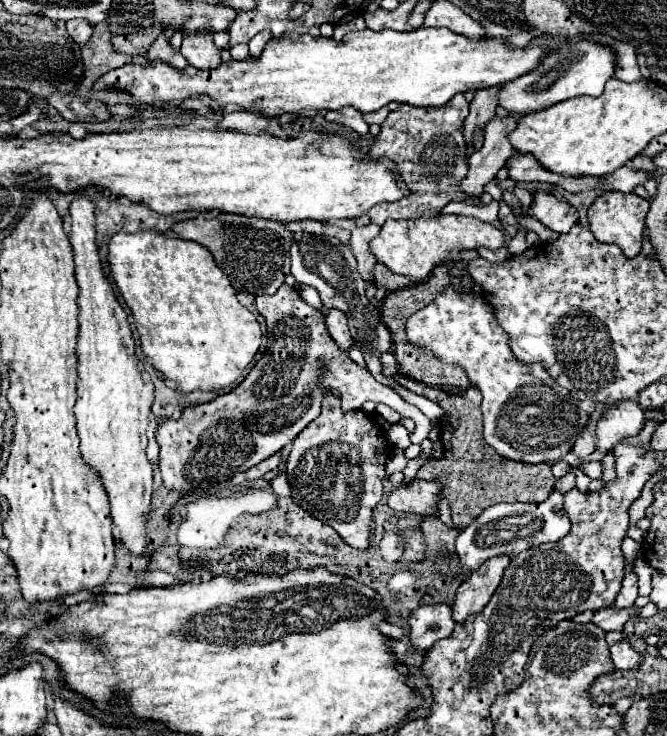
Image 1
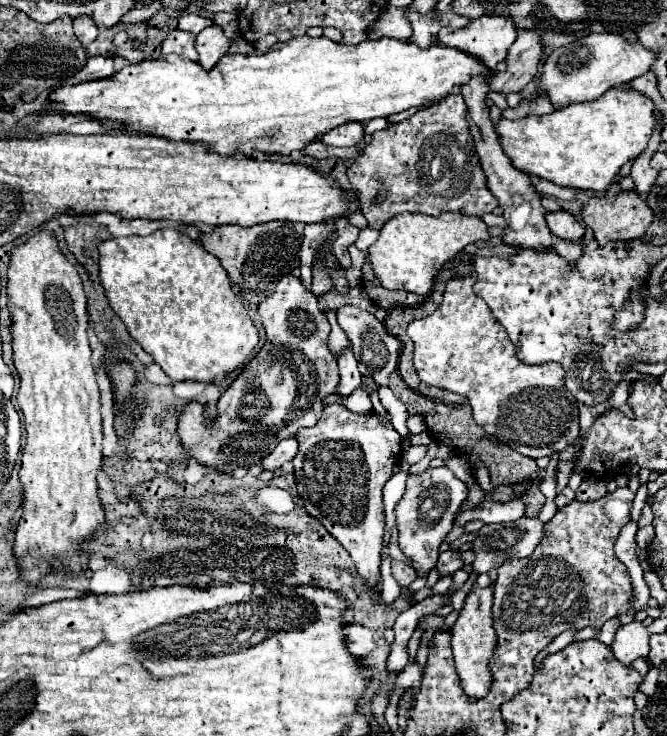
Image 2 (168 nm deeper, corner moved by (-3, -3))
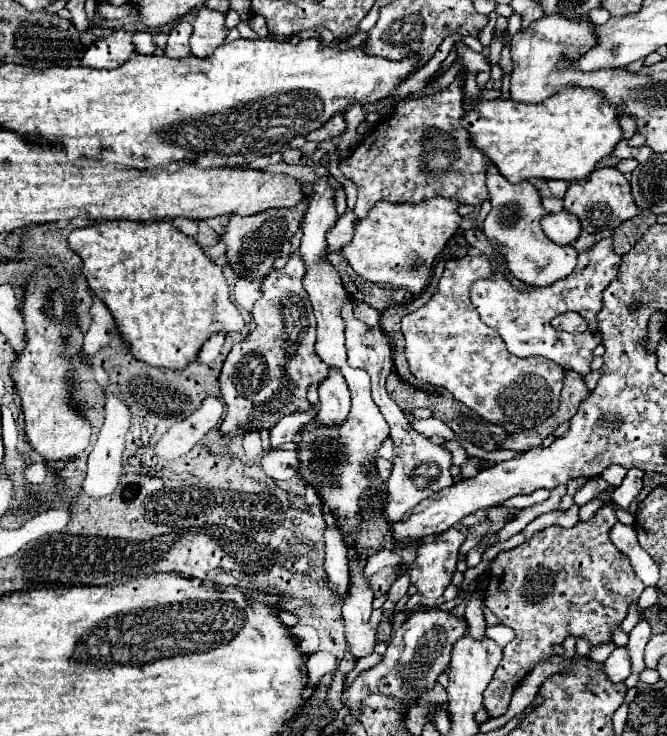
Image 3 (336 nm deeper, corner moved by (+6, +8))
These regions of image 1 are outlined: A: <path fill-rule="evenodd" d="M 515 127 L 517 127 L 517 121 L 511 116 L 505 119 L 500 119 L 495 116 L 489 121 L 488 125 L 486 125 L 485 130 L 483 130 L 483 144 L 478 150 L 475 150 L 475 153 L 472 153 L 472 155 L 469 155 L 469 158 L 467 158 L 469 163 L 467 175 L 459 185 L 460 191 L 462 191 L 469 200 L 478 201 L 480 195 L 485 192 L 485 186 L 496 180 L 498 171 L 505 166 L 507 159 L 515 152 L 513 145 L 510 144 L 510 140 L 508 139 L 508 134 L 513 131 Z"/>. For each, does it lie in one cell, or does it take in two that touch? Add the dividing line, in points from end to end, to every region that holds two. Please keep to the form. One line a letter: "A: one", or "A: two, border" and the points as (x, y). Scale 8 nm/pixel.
A: one

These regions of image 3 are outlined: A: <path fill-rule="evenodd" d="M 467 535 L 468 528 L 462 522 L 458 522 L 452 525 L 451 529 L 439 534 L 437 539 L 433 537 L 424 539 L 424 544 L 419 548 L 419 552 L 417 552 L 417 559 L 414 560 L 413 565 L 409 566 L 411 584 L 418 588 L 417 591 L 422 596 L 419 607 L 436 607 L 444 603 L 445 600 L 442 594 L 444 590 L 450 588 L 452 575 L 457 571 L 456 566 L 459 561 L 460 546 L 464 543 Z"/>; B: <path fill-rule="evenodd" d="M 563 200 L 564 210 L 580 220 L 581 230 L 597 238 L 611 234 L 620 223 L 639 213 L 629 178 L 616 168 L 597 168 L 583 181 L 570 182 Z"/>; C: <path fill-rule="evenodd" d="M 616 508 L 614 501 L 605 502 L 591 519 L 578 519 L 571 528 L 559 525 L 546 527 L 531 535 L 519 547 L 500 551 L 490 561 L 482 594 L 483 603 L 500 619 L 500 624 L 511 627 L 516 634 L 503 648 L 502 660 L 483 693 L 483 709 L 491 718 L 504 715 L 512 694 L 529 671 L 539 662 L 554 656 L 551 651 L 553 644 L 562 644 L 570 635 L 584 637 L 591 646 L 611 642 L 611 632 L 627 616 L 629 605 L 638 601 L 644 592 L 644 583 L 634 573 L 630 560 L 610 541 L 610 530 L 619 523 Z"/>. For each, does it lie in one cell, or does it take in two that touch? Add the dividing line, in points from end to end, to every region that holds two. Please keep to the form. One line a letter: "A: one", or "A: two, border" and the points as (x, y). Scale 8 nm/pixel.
A: one
B: one
C: one

